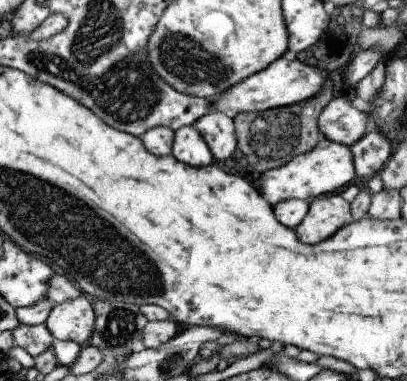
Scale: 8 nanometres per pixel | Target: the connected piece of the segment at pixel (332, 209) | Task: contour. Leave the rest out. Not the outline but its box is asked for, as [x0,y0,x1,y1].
[294,193,351,244]

